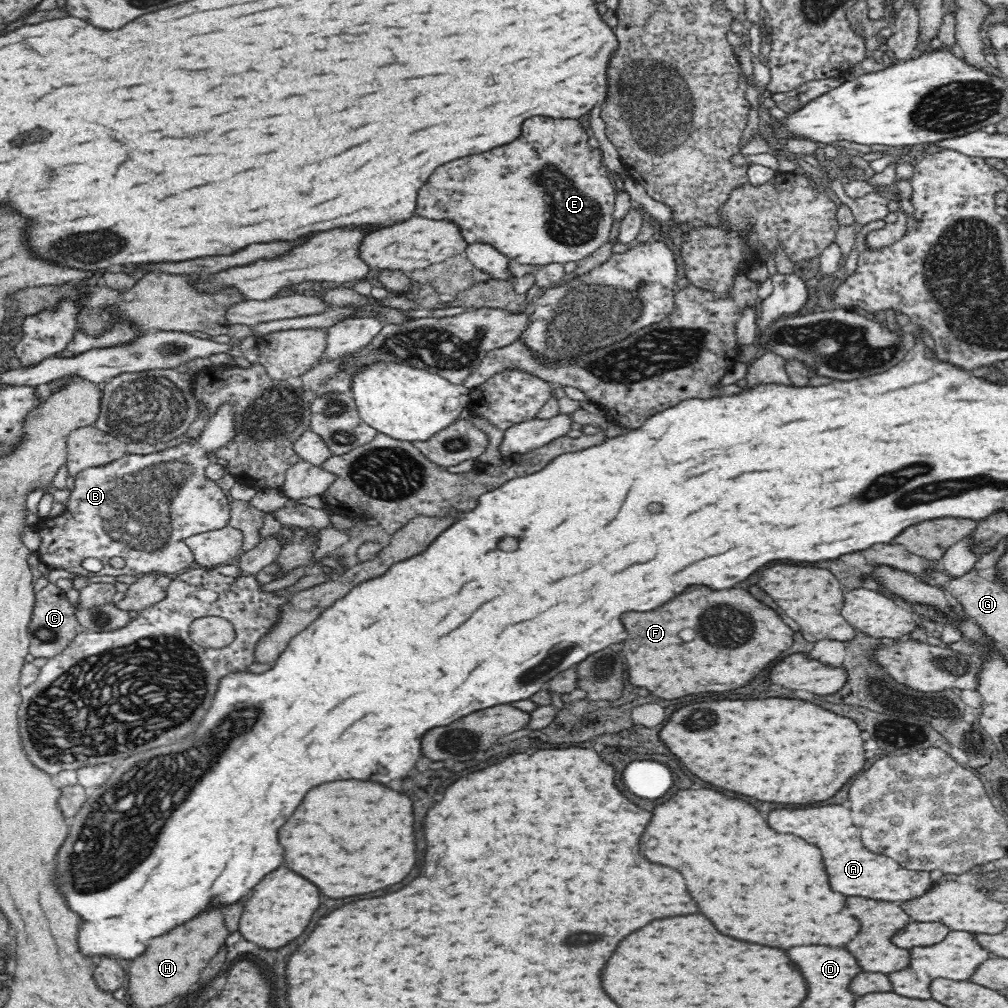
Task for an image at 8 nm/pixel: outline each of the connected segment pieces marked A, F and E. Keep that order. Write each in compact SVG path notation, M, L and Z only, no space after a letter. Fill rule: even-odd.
M838 804L822 806L822 808L804 808L804 810L772 810L768 814L768 824L776 832L798 834L800 838L814 842L822 850L832 890L842 892L846 896L904 902L926 894L937 877L937 874L931 872L904 870L900 868L898 862L866 850L858 836L858 828L854 828L852 824L850 810Z
M698 586L698 590L688 588L686 592L666 602L662 608L656 608L654 612L626 612L622 616L622 622L628 630L628 640L624 642L622 652L628 662L630 682L636 686L648 688L652 694L664 700L682 698L686 694L720 692L726 688L736 690L744 686L754 676L758 676L762 670L766 670L768 664L774 662L784 650L792 646L792 634L794 634L784 624L784 620L780 618L776 610L758 602L744 588L728 588L728 590L718 590L718 592L706 586ZM682 630L690 630L692 640L690 638L684 640L680 636Z
M534 116L524 122L518 140L438 168L418 194L416 215L429 220L452 221L458 225L467 244L489 244L517 264L536 269L553 263L578 263L609 240L617 196L601 150L592 147L588 139L588 133L578 120Z

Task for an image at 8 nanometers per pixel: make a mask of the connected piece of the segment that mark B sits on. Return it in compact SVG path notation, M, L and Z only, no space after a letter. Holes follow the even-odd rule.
M226 402L226 404L220 404L220 406L218 406L218 412L210 418L209 422L203 428L201 435L193 439L191 443L180 443L175 447L156 451L147 455L126 453L122 458L113 460L114 462L110 462L110 464L106 464L106 466L86 468L83 472L78 473L75 476L74 489L71 491L68 501L65 504L66 508L64 512L57 517L40 518L33 526L42 539L37 550L39 560L49 568L58 568L58 570L62 568L62 570L68 570L68 572L74 572L74 574L85 577L94 575L82 567L82 562L84 562L86 558L98 558L98 560L102 562L103 568L96 573L98 576L122 576L122 574L128 574L128 576L143 576L150 573L176 573L180 572L180 570L184 570L184 568L190 568L190 564L194 564L195 557L193 556L191 549L185 544L185 540L188 539L189 536L200 534L201 532L218 530L229 524L230 498L227 493L216 485L215 481L212 481L205 476L205 469L206 466L210 464L206 458L206 454L212 453L216 449L227 445L234 438L234 435L235 416L233 413L233 406L231 406L229 402ZM114 556L124 558L125 566L123 568L114 568L110 565L109 560L110 558L114 558Z

